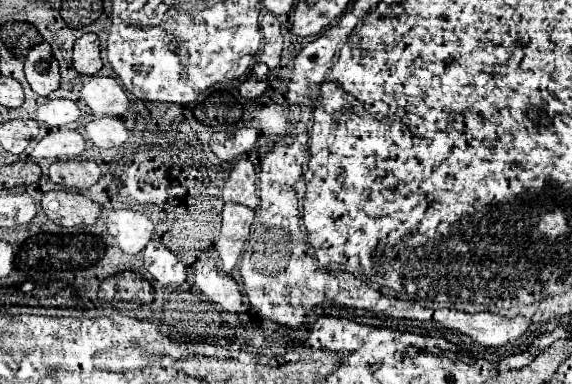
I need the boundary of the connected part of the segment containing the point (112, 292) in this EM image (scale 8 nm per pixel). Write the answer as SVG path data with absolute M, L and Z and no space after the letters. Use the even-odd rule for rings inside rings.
M123 271L107 277L99 287L101 301L133 301L133 303L151 303L153 287L147 279L133 271Z

